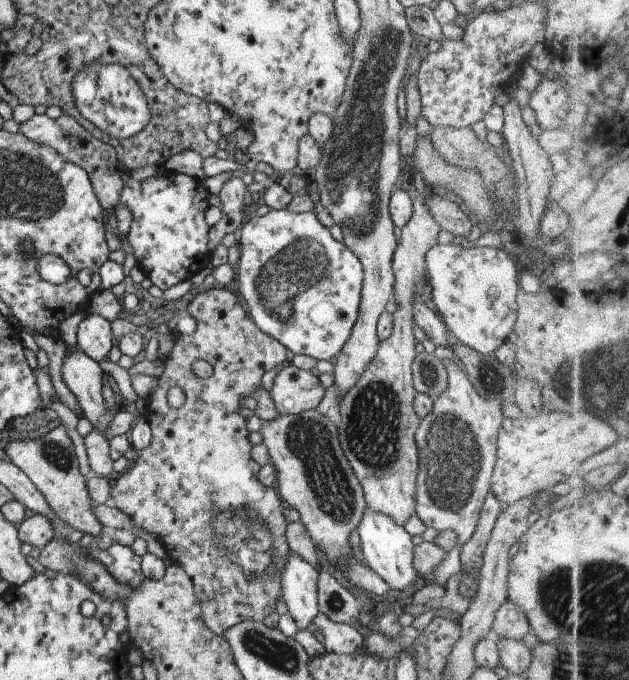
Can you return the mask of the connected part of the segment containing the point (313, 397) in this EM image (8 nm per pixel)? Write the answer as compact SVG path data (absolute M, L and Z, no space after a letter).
M290 364L277 373L269 394L279 415L298 415L317 408L324 392L318 377Z

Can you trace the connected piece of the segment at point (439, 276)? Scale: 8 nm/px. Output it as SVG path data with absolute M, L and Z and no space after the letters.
M452 243L431 246L424 260L431 298L447 333L455 342L479 354L497 350L515 324L519 260L495 247L463 248Z

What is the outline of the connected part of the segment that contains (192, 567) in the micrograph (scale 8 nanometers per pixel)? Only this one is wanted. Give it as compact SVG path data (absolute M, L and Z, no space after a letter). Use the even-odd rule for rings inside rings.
M213 286L203 293L197 293L190 303L186 306L184 312L189 314L195 320L195 330L191 334L180 334L178 331L172 336L171 352L167 354L167 358L162 361L163 371L157 376L157 388L153 390L153 394L149 398L145 398L145 407L143 410L143 417L148 422L150 428L150 443L145 449L141 450L138 458L134 460L134 464L129 468L124 469L120 474L115 475L111 481L109 498L113 502L113 506L123 512L125 516L131 520L131 524L135 528L141 528L155 537L164 546L166 556L171 563L180 566L190 578L193 587L195 598L199 601L203 622L205 626L217 636L223 636L225 630L229 630L231 626L239 624L241 620L253 619L255 622L262 622L263 618L274 612L275 604L281 599L281 590L279 590L279 580L281 580L281 570L283 564L290 555L290 549L287 546L285 538L285 528L287 522L283 518L283 508L286 506L281 498L278 496L274 487L267 488L257 480L257 471L259 466L250 456L251 444L248 440L248 431L245 428L246 419L240 414L239 410L243 408L243 397L253 397L253 392L261 386L261 377L265 372L273 370L273 368L282 364L285 360L286 348L277 342L271 336L263 334L249 316L245 314L239 300L235 294L227 289ZM197 360L207 362L212 368L210 376L206 378L199 378L195 376L192 371L192 364ZM169 387L184 388L185 402L179 410L173 410L167 404L166 390Z

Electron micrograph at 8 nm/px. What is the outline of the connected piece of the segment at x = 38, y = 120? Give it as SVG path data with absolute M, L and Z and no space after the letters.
M34 114L26 122L19 123L19 133L23 133L33 142L53 148L59 156L82 168L89 177L91 188L99 201L102 212L111 215L119 202L123 184L129 179L129 169L119 162L116 150L109 144L93 138L75 119L65 114L51 119L44 114Z

